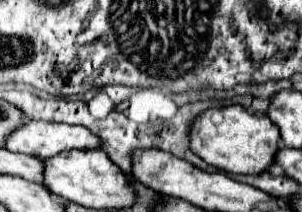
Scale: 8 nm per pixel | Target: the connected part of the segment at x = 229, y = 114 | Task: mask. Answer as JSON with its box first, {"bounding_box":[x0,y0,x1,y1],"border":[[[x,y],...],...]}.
{"bounding_box":[189,104,279,174],"border":[[[231,104],[221,108],[209,108],[201,112],[189,130],[191,152],[203,158],[207,164],[231,172],[231,174],[261,174],[273,164],[277,152],[279,132],[271,126],[271,120],[263,114],[249,114],[243,106]]]}

